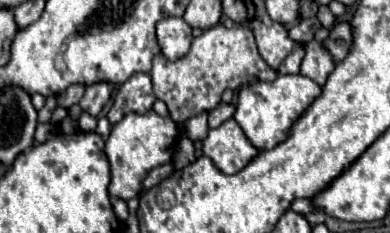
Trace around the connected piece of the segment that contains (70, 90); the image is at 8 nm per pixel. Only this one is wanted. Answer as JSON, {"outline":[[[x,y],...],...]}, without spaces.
{"outline":[[[82,84],[68,86],[64,92],[60,92],[60,94],[56,96],[58,106],[62,106],[62,108],[70,108],[70,106],[78,104],[80,98],[82,98],[82,94],[84,94],[84,86],[82,86]]]}

